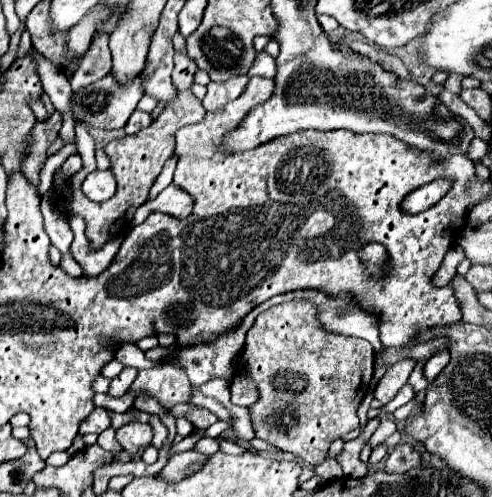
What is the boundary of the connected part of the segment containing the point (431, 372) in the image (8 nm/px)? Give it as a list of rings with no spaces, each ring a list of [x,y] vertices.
[[[444,350],[441,353],[435,354],[426,362],[423,372],[429,384],[433,382],[449,361],[449,351]]]

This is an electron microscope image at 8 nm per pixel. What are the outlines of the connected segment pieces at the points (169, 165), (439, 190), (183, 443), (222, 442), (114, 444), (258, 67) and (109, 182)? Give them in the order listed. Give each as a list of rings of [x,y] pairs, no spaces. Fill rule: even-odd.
[[[173,152],[171,160],[165,162],[165,166],[163,166],[163,170],[161,170],[159,178],[157,178],[157,182],[155,182],[155,186],[152,186],[149,193],[149,200],[154,199],[165,186],[171,184],[171,180],[173,180],[173,172],[175,172],[175,166],[177,166],[177,160],[179,160],[179,158],[177,158],[177,154]]]
[[[435,180],[423,188],[417,188],[415,192],[411,192],[407,196],[407,200],[403,202],[403,210],[405,212],[423,212],[425,208],[433,206],[435,202],[439,202],[439,198],[443,194],[447,194],[451,190],[451,182],[449,180]]]
[[[200,431],[197,434],[192,434],[183,438],[183,440],[181,440],[179,443],[172,445],[171,449],[168,452],[167,458],[170,459],[171,456],[175,454],[175,452],[179,453],[193,449],[194,445],[203,437],[204,432]]]
[[[217,439],[217,442],[220,446],[220,451],[227,454],[234,454],[234,455],[243,454],[243,452],[245,452],[245,450],[249,448],[247,444],[241,444],[241,446],[239,446],[238,444],[227,441],[225,439]]]
[[[107,428],[105,432],[101,432],[101,434],[99,434],[97,444],[99,444],[103,450],[111,452],[113,456],[115,456],[115,454],[119,454],[119,452],[123,450],[123,448],[119,446],[119,442],[115,440],[115,430],[113,430],[113,428]]]
[[[259,52],[255,58],[253,68],[249,70],[249,76],[263,76],[273,78],[275,76],[275,60],[267,52]]]
[[[93,170],[83,180],[83,194],[93,202],[109,200],[115,194],[115,176],[111,170]]]

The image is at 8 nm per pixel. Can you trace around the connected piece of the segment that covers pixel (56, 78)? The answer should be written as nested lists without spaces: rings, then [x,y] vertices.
[[[39,52],[33,54],[35,64],[37,64],[37,72],[43,84],[43,92],[51,98],[55,110],[61,114],[63,126],[59,130],[61,136],[67,136],[67,144],[75,142],[75,120],[71,116],[71,86],[69,80],[65,78],[65,74],[61,74],[61,70],[51,64],[47,58],[43,58]]]

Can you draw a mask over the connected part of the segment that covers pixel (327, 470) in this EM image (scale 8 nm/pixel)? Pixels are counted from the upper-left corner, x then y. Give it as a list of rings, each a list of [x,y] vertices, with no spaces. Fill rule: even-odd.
[[[325,458],[323,462],[315,464],[313,470],[315,470],[315,474],[321,476],[323,480],[337,480],[337,478],[343,476],[343,470],[341,470],[341,466],[337,464],[335,458]]]

